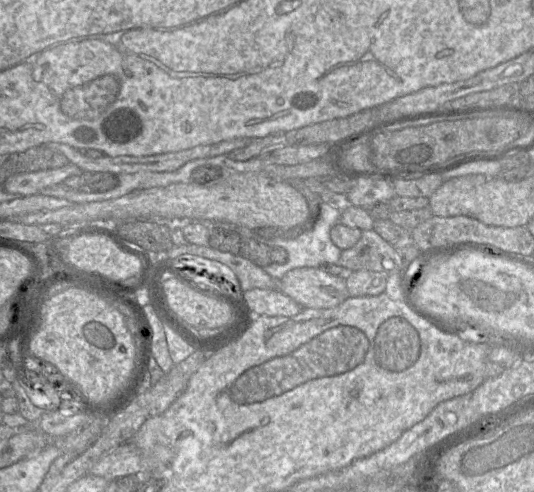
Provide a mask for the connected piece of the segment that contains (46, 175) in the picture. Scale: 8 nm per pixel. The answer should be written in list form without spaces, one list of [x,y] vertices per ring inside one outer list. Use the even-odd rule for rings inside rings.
[[[75,164],[56,169],[44,169],[28,173],[15,173],[4,185],[4,190],[14,196],[27,197],[40,194],[44,189],[63,183],[71,175],[83,171]]]

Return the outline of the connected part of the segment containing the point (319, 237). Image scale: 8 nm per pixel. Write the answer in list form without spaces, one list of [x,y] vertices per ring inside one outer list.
[[[323,203],[320,204],[320,216],[315,229],[312,232],[303,232],[294,238],[276,237],[264,242],[270,247],[282,248],[287,253],[287,260],[284,264],[270,263],[264,267],[264,271],[273,278],[276,282],[294,268],[319,268],[324,264],[337,264],[341,256],[341,250],[333,244],[330,238],[330,230],[333,226],[339,223],[342,211],[335,204]]]

